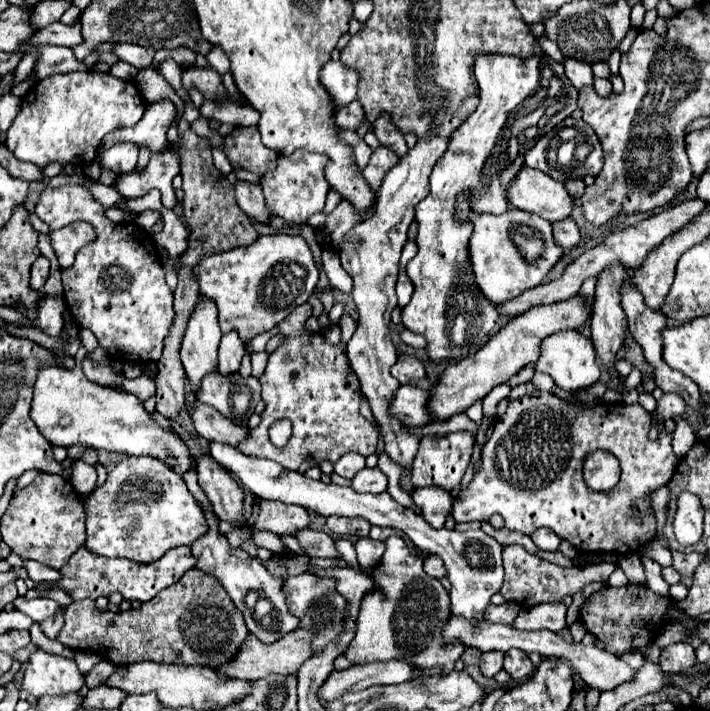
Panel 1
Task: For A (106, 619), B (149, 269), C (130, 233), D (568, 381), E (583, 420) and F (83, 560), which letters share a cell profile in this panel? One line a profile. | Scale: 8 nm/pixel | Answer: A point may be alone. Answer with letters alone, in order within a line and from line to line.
A
B C
D
E
F

